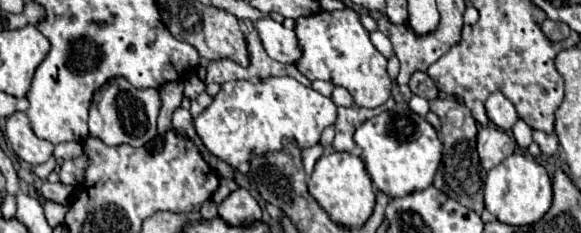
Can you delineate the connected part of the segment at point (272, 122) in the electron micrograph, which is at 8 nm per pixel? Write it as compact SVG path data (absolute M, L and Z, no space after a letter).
M272 76L256 82L232 80L222 84L212 104L194 120L194 128L214 156L248 174L254 150L260 156L278 152L284 138L296 142L300 150L318 144L322 130L336 122L336 110L330 98L288 76Z

